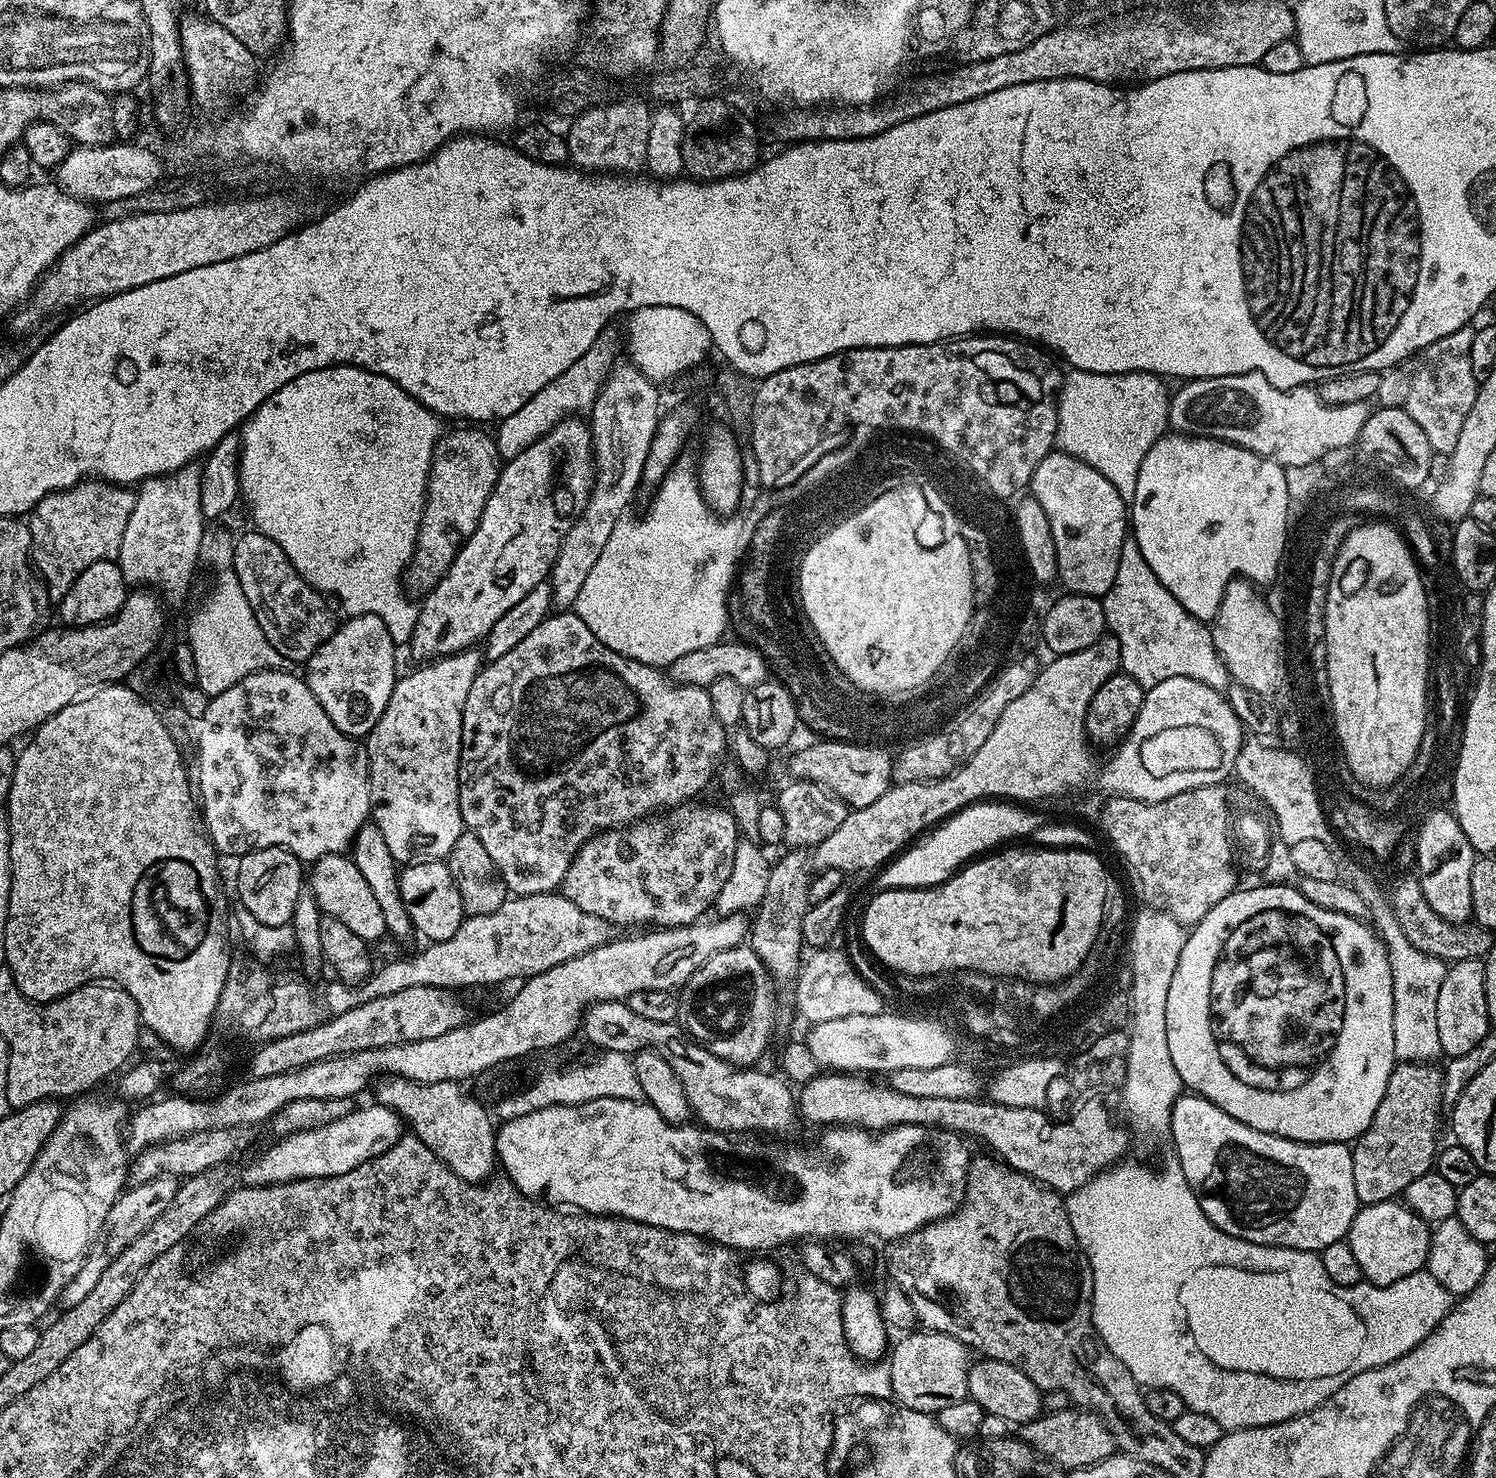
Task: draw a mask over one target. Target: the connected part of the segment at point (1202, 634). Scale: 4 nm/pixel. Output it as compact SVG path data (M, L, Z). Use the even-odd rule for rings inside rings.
M1131 536L1124 539L1114 586L1102 602L1105 625L1119 642L1121 669L1145 690L1176 677L1198 680L1216 692L1228 690L1232 679L1214 646L1211 627L1190 615L1158 581Z

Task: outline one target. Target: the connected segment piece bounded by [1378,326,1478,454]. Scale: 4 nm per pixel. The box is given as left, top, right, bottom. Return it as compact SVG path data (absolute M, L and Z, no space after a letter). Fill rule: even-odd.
M1471 326L1454 330L1454 334L1438 338L1438 342L1407 356L1382 375L1379 403L1385 408L1406 410L1406 414L1422 426L1433 453L1452 453L1466 414L1474 403L1478 381L1470 366L1470 342L1474 342L1475 333L1476 329Z

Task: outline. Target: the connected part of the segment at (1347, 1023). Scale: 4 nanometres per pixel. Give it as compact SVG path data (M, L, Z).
M1264 882L1260 886L1261 888L1241 887L1239 890L1231 892L1226 898L1222 898L1222 902L1218 902L1218 906L1214 906L1214 910L1210 910L1210 914L1206 914L1206 918L1202 918L1188 932L1188 941L1186 946L1182 946L1182 954L1178 958L1178 966L1174 970L1174 978L1170 978L1170 990L1166 990L1166 1042L1170 1045L1170 1058L1174 1061L1174 1070L1178 1070L1180 1083L1189 1093L1205 1096L1210 1102L1214 1102L1214 1106L1226 1110L1226 1114L1230 1114L1230 1118L1238 1118L1238 1122L1246 1122L1246 1126L1254 1126L1254 1130L1262 1130L1266 1134L1278 1134L1282 1138L1290 1138L1294 1142L1306 1142L1307 1144L1354 1142L1372 1125L1374 1110L1378 1110L1378 1102L1382 1102L1382 1094L1386 1094L1386 1082L1390 1082L1390 1074L1398 1063L1394 1054L1394 978L1388 961L1388 949L1371 923L1310 902L1291 883Z

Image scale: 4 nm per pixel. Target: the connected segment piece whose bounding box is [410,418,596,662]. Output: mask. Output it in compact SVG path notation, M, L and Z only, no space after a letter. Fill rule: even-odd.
M569 418L558 422L558 426L551 428L542 438L526 446L518 458L507 461L501 467L498 482L486 500L474 534L470 534L470 538L458 550L443 578L433 588L427 589L425 596L428 597L420 604L410 645L410 651L417 656L417 661L427 662L441 656L453 656L456 652L469 651L476 643L479 645L490 634L494 622L498 622L498 618L502 618L510 606L522 602L522 598L526 598L534 586L549 579L572 521L582 514L592 487L596 484L592 429L580 420L583 419Z

